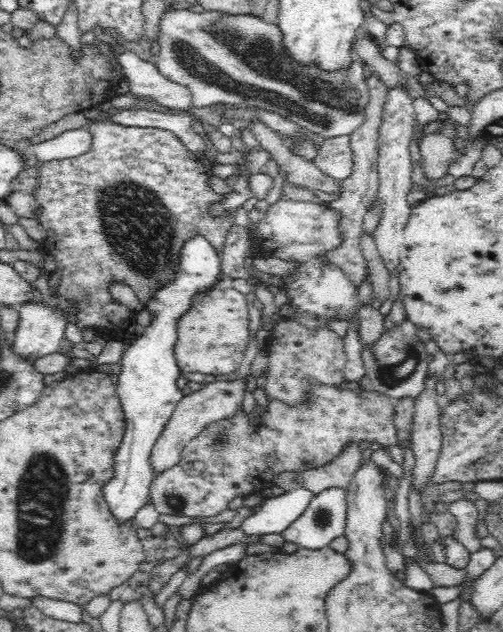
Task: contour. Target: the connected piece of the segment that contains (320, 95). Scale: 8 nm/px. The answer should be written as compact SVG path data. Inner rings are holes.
M202 7L202 12L193 12L188 9L169 9L166 11L162 18L160 18L160 34L158 36L158 48L160 48L160 53L157 55L156 67L159 71L172 82L176 84L181 84L186 88L192 97L193 104L208 104L208 102L222 102L221 104L234 104L238 106L251 106L259 109L269 110L275 112L276 114L286 118L288 121L297 124L302 127L305 131L315 132L318 136L331 137L334 135L347 135L349 132L352 132L362 121L364 121L364 109L366 104L369 102L369 92L367 84L364 79L364 69L362 64L360 64L360 59L354 59L353 62L350 62L348 70L346 69L324 69L318 63L300 63L294 55L284 50L282 46L283 34L279 29L279 26L274 24L274 22L266 22L263 15L254 14L238 14L238 20L262 20L262 40L254 40L254 47L251 48L251 45L244 44L242 39L234 39L230 41L220 41L220 35L226 36L226 34L219 32L218 28L218 16L226 16L226 13L222 11L216 11L216 9L206 9Z

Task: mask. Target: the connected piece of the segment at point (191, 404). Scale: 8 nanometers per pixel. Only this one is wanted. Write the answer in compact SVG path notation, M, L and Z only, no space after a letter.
M238 376L238 378L232 378L232 380L204 381L202 388L198 388L190 394L182 395L173 405L173 409L167 416L160 434L154 439L152 446L149 448L147 461L151 466L151 471L160 472L179 461L183 446L192 437L198 436L208 426L208 423L236 414L239 402L247 390L247 384L242 382L242 378Z

